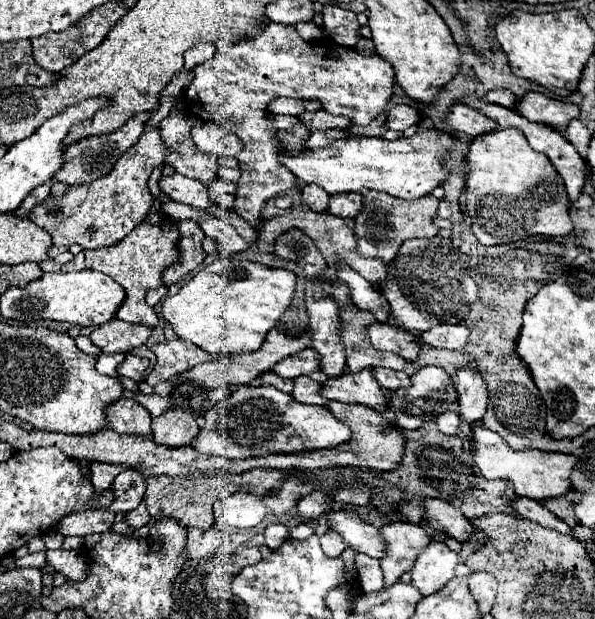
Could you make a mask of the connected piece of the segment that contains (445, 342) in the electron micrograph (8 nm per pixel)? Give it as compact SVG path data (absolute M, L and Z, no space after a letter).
M463 323L457 325L435 325L429 331L425 331L423 341L431 347L439 347L439 349L461 349L467 343L469 337L469 329Z

